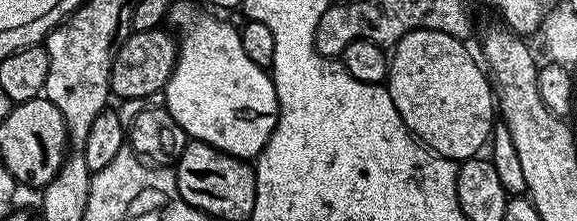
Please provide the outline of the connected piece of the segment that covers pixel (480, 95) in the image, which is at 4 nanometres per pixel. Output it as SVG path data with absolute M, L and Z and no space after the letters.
M417 29L408 35L404 35L398 40L397 45L393 46L392 52L389 54L390 69L386 72L386 80L384 82L386 90L392 95L392 103L396 103L396 111L400 111L400 119L404 119L404 123L410 128L411 133L419 138L427 149L433 149L435 153L439 153L441 157L447 157L448 160L461 163L467 161L469 157L479 156L487 148L490 131L496 124L496 98L490 83L487 70L465 49L463 42L459 38L441 33L440 31L428 31L427 29Z

